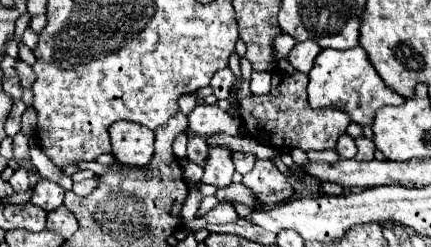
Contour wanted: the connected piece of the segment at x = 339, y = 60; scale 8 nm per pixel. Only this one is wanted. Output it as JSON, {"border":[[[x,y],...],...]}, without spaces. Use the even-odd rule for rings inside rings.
{"border":[[[354,47],[348,51],[322,49],[314,61],[312,71],[308,73],[308,101],[312,107],[334,107],[342,109],[350,115],[350,119],[358,125],[370,125],[374,121],[376,109],[384,105],[402,105],[404,97],[394,93],[384,85],[378,77],[376,69],[370,65],[366,51],[362,47]]]}

